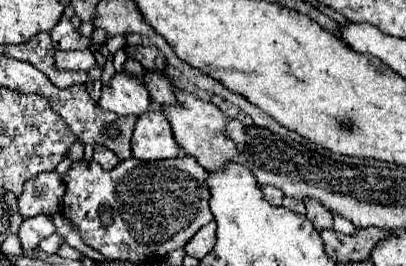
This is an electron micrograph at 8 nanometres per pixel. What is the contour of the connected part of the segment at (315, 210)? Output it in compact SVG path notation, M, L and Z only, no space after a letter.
M305 199L305 207L307 207L307 219L315 225L317 231L331 229L333 213L329 213L329 209L325 209L325 205L321 205L319 201L313 201L313 199Z

